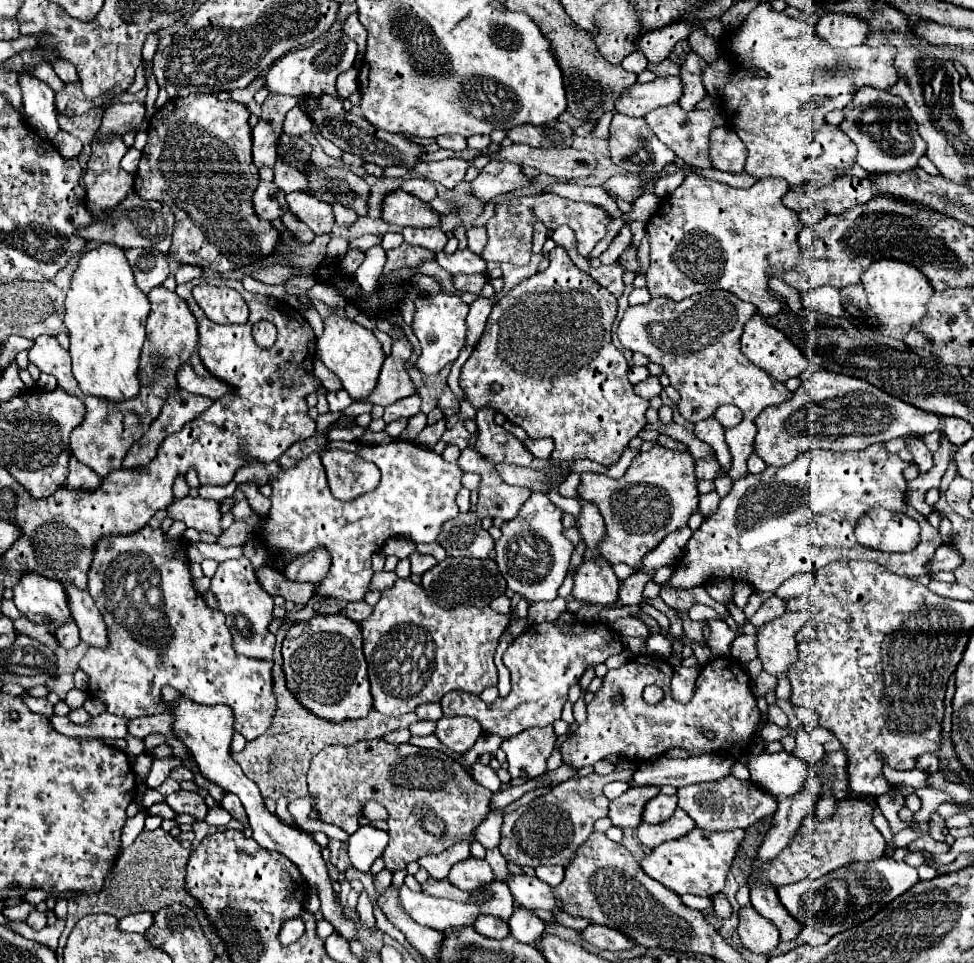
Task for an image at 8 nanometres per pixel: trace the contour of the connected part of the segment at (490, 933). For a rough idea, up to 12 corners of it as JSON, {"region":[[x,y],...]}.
{"region":[[479,915],[475,931],[505,939],[509,925],[491,915]]}

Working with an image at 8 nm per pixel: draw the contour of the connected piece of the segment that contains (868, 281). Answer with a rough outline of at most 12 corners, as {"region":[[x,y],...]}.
{"region":[[897,259],[863,271],[873,331],[901,339],[933,293],[917,267]]}

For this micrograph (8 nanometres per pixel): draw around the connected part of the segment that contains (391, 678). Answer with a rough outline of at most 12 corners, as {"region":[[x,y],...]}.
{"region":[[411,579],[361,623],[375,709],[497,685],[509,621]]}

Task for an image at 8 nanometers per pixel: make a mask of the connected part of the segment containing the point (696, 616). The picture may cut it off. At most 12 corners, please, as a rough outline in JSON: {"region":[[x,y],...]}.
{"region":[[695,604],[688,612],[692,621],[719,619],[710,606]]}

